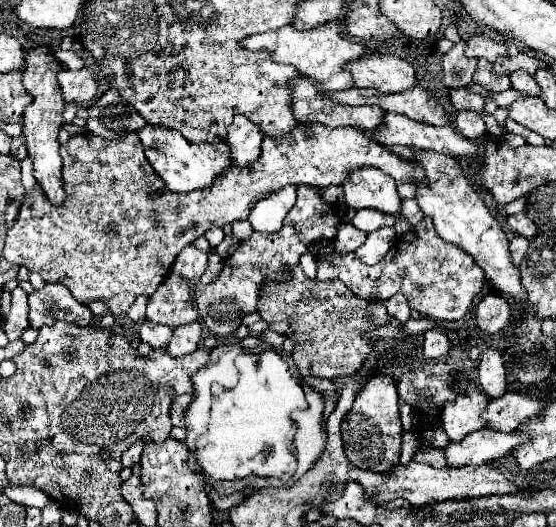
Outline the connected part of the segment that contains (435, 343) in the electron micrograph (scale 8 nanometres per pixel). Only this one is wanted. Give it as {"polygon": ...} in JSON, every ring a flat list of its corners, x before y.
{"polygon":[[432,329,424,333,424,357,426,359,440,359,450,351,450,341,444,333]]}

